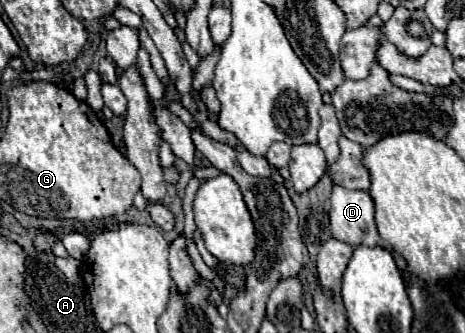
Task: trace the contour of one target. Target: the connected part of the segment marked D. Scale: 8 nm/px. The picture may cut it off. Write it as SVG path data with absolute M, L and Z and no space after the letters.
M333 185L331 211L329 211L333 237L353 247L381 245L381 237L377 233L373 215L375 215L375 203L367 191Z

